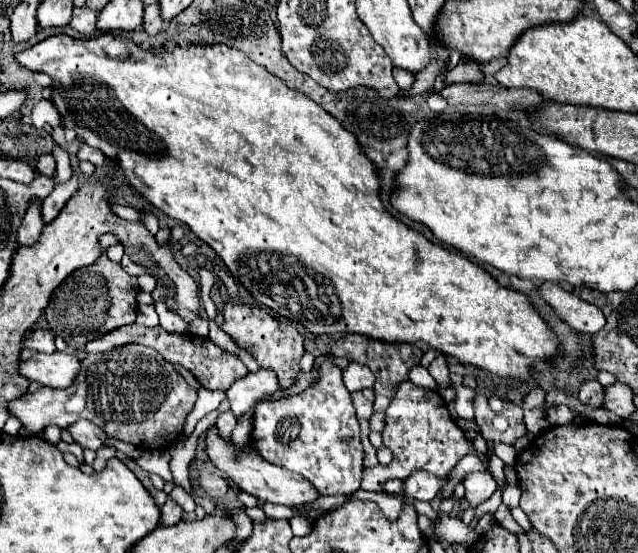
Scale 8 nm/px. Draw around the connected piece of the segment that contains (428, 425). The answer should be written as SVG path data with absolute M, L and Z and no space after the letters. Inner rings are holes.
M411 381L399 385L399 391L393 403L387 407L387 419L383 429L383 445L391 449L393 461L389 465L375 465L363 471L361 489L365 491L383 491L387 479L405 479L413 471L427 471L437 477L447 477L463 455L473 453L473 443L465 439L463 431L451 419L447 403L437 391L427 391Z

